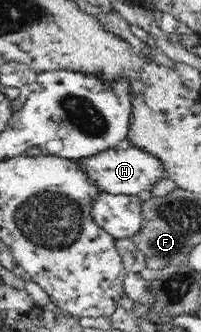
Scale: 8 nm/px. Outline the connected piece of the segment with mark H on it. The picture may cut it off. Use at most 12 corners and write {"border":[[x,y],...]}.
{"border":[[121,147],[80,161],[112,195],[137,196],[167,179],[165,162]]}

